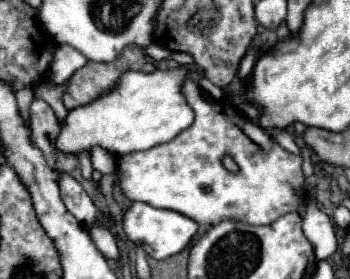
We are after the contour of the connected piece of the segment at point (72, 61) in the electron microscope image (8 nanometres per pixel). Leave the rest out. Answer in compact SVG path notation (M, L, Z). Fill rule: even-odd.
M59 44L53 50L53 62L49 66L49 80L55 86L61 86L65 80L71 78L71 74L77 68L83 68L83 64L87 64L87 58L79 50L67 44Z

